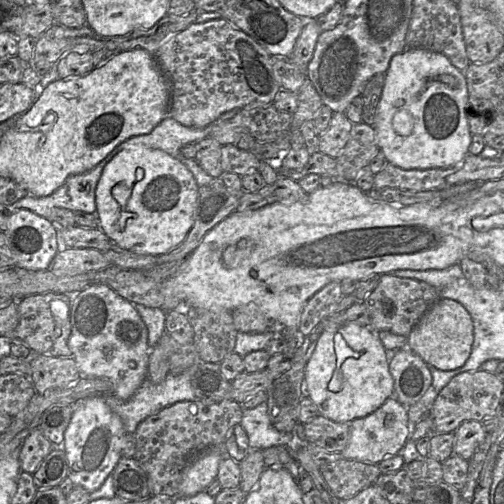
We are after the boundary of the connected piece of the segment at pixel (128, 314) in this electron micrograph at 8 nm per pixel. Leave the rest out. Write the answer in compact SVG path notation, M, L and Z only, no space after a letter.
M104 283L92 284L81 292L71 297L71 309L70 309L70 322L71 322L71 334L68 339L68 346L72 353L72 358L75 360L76 365L80 372L81 376L87 377L97 377L97 378L106 378L110 381L112 392L119 397L120 399L126 400L129 399L134 393L141 387L143 382L147 379L148 372L148 363L149 363L149 353L150 345L148 342L148 331L145 323L141 319L139 313L136 310L134 304L120 296L112 288Z

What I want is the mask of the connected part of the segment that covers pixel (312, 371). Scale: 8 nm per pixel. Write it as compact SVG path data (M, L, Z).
M346 323L337 331L324 330L321 333L305 368L308 397L315 403L321 416L336 423L351 423L372 414L387 399L394 397L394 381L389 371L392 352L384 348L378 333L370 326L355 323Z

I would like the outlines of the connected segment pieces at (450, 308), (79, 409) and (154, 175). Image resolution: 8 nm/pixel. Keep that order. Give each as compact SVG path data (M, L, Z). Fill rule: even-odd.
M440 298L418 321L407 337L407 348L417 354L428 366L441 371L462 367L470 357L474 341L473 321L462 304Z
M101 396L87 397L69 405L73 405L73 414L62 445L68 461L68 477L74 487L92 493L113 473L121 458L122 438L126 432L120 417Z
M133 145L118 152L102 170L95 189L98 227L114 244L125 250L162 256L186 239L194 224L198 197L199 186L183 163L162 150Z

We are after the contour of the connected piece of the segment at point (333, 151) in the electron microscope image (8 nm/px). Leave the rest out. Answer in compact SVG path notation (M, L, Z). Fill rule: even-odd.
M334 112L328 129L319 135L319 151L336 158L349 141L352 126L345 112Z

